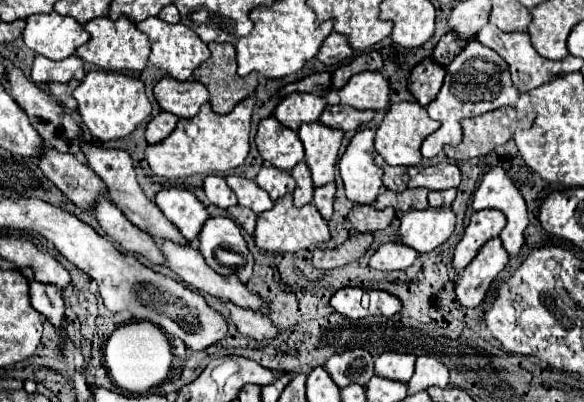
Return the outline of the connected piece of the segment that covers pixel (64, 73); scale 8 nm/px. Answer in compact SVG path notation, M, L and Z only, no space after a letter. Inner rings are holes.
M35 56L33 70L31 70L31 80L33 82L69 82L75 74L75 70L83 68L83 60L79 56L69 56L67 60L53 62L45 56Z

